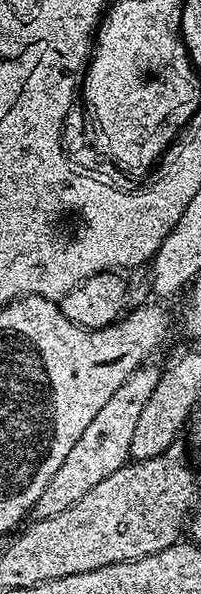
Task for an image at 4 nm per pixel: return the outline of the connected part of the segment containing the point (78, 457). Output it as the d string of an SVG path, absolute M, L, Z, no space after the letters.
M146 364L131 372L127 380L119 384L119 388L115 388L115 396L111 396L111 400L107 400L107 404L99 408L91 424L87 424L83 436L75 440L75 448L67 452L67 460L59 464L59 472L51 476L43 496L39 496L39 500L33 505L31 514L34 519L59 516L63 508L71 508L71 504L80 500L90 488L95 488L99 480L107 480L111 472L119 472L119 468L127 465L130 461L131 439L139 416L143 413L147 400L151 400L151 392L155 392L155 384L159 384L160 379L161 370L153 367L153 364Z

